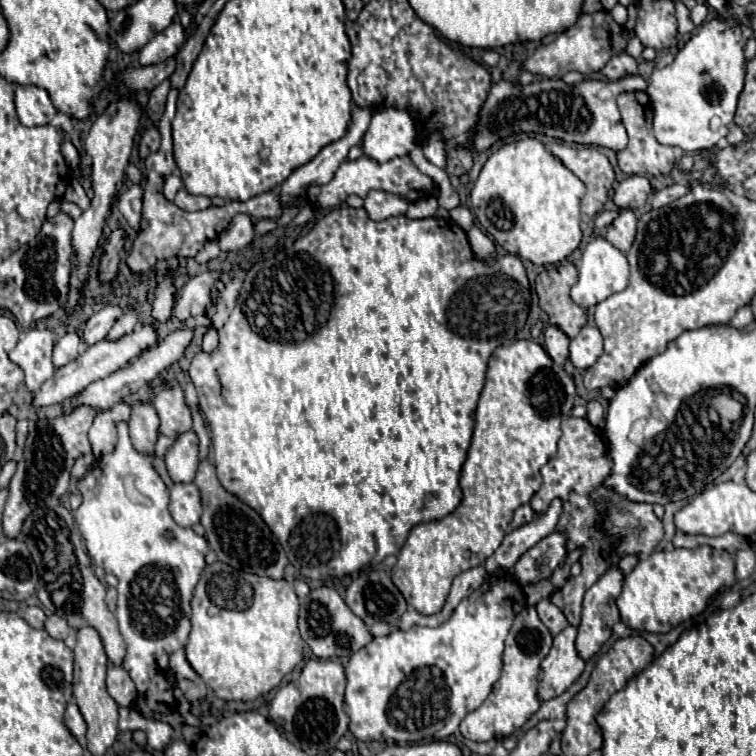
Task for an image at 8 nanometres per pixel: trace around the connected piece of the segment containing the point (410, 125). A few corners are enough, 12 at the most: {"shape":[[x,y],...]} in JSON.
{"shape":[[410,107],[378,109],[364,155],[378,163],[420,143]]}

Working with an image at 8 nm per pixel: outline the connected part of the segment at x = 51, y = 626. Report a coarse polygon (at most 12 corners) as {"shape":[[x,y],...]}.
{"shape":[[48,615],[44,629],[52,639],[64,639],[70,633],[66,621]]}

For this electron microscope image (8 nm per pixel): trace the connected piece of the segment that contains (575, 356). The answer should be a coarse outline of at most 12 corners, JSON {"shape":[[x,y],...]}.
{"shape":[[594,325],[570,339],[570,361],[588,369],[604,351]]}

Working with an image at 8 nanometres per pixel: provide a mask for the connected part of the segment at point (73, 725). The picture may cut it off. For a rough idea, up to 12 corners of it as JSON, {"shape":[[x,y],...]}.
{"shape":[[76,703],[68,705],[64,723],[76,739],[86,735],[86,723]]}

